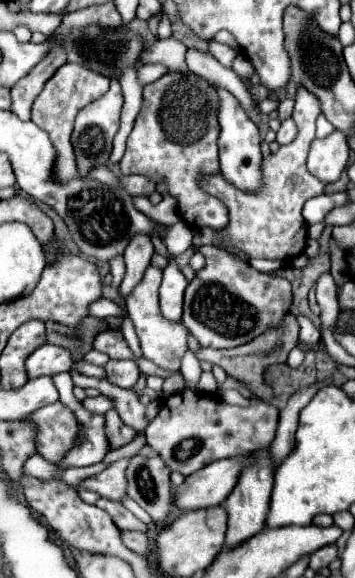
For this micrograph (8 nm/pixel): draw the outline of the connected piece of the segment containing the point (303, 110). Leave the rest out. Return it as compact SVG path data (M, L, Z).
M302 86L296 90L296 106L292 112L292 118L298 126L296 142L280 146L276 154L270 154L262 162L262 174L264 174L264 188L256 194L246 194L236 190L232 184L228 184L222 174L210 176L202 180L202 188L210 194L216 194L226 202L226 208L230 212L230 222L222 230L209 228L192 230L194 246L200 248L203 245L232 246L238 252L244 252L248 258L280 258L288 260L292 256L302 254L306 246L306 220L302 218L302 206L306 200L318 196L324 192L326 182L320 182L316 176L312 176L306 168L306 158L310 152L310 144L314 140L316 132L316 118L320 114L320 104L316 102L314 94L308 94Z

